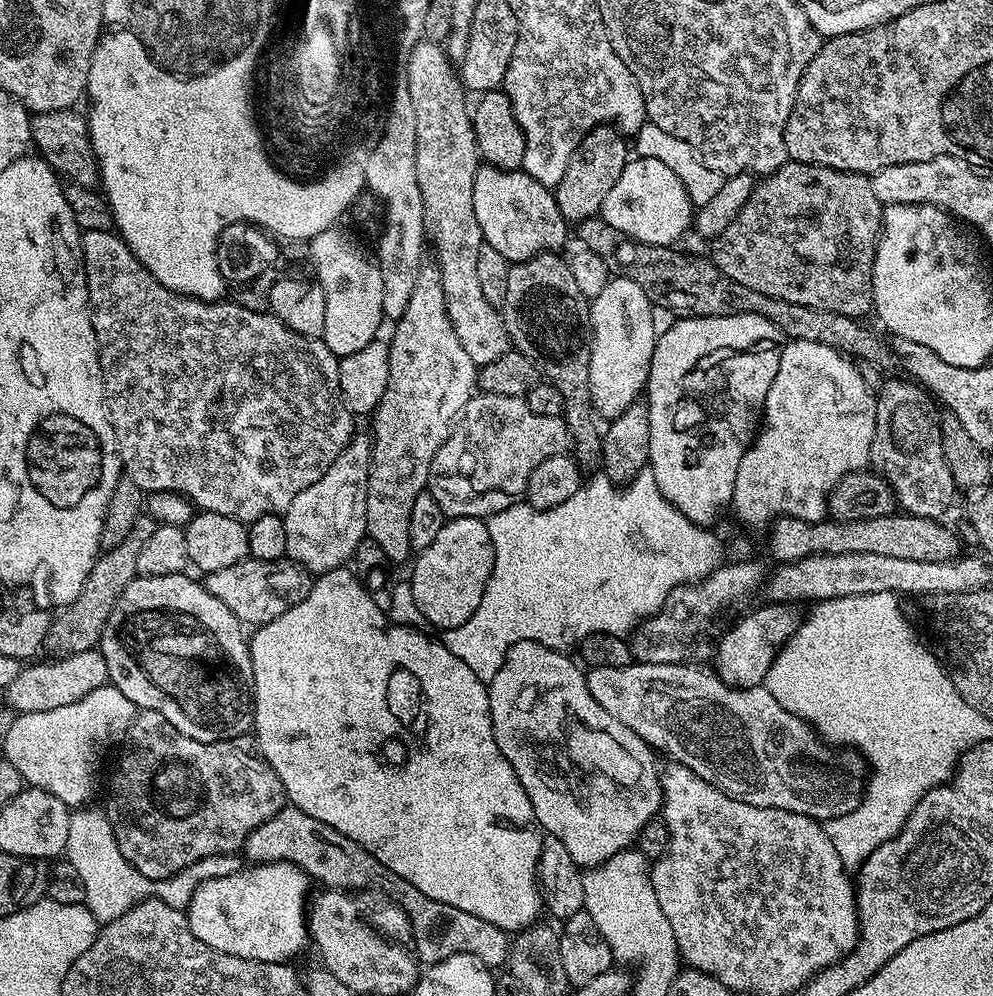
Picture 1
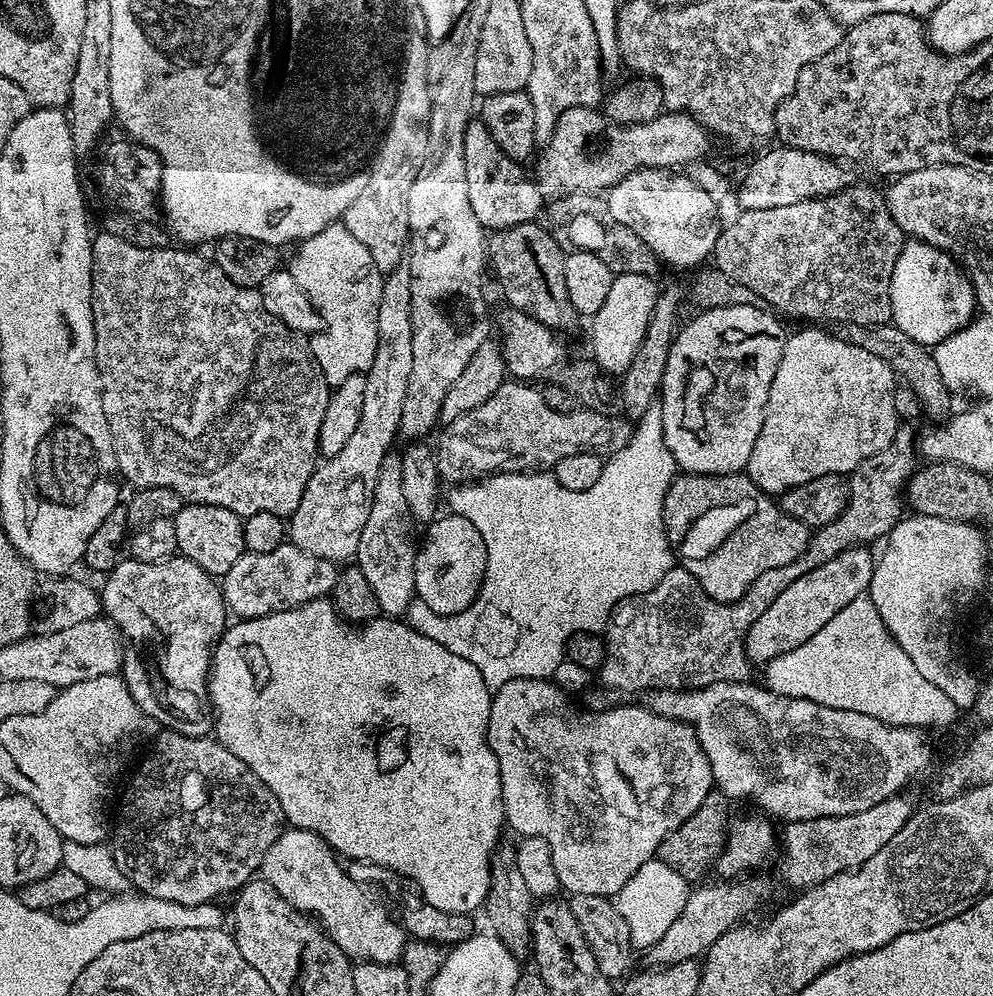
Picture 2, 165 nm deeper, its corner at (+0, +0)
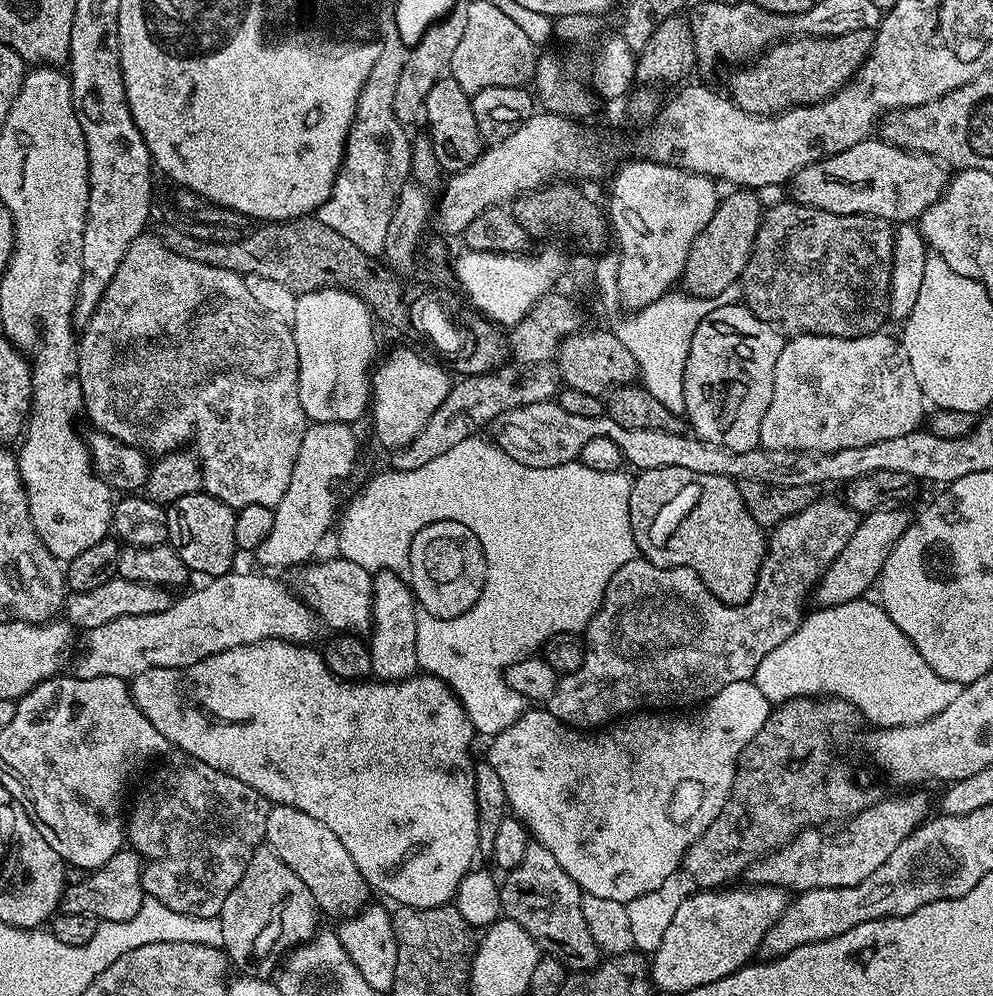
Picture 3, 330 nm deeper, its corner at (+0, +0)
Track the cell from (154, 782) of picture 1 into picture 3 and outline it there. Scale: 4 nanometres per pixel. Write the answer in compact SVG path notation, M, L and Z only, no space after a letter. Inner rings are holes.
M176 754L173 760L167 760L127 813L126 840L131 851L140 855L144 866L142 886L151 899L170 906L170 910L178 914L194 918L219 916L222 902L226 902L230 890L238 886L238 878L242 878L250 858L265 843L270 801L258 794L254 786L246 786L246 782L214 770L214 766L206 766L206 762L198 762L193 756Z

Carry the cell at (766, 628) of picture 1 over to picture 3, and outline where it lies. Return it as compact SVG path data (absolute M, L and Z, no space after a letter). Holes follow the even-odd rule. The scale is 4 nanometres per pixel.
M881 506L874 512L867 513L861 519L860 525L854 530L850 542L830 562L830 566L822 574L822 578L814 589L814 600L822 608L833 608L851 600L859 600L865 595L868 587L875 585L880 578L882 566L886 566L886 558L890 558L890 550L902 538L902 534L910 523L909 509L904 506Z

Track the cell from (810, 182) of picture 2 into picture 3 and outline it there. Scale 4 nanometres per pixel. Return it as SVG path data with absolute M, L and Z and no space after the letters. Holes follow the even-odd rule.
M869 138L842 150L833 156L826 156L808 166L802 166L790 180L790 196L797 204L805 204L818 210L830 210L834 214L866 214L889 222L912 222L928 209L946 187L945 169L939 160L901 148L883 138Z

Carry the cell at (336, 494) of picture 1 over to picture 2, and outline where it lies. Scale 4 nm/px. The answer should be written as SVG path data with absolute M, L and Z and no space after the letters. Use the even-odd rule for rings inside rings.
M402 262L395 270L384 276L384 285L382 286L382 298L376 300L376 349L374 350L374 362L368 365L368 371L364 376L366 382L366 395L362 398L362 418L358 418L358 427L354 430L342 450L338 454L327 457L312 473L310 482L306 482L306 490L302 494L302 502L298 502L298 510L290 517L290 523L287 525L286 532L290 537L291 543L296 544L297 548L304 550L306 554L314 555L315 558L324 558L335 562L348 562L355 557L358 550L358 538L362 538L362 526L366 526L366 518L370 518L370 506L374 502L374 488L378 486L378 474L384 465L384 459L389 456L393 449L392 439L397 439L400 423L402 422L402 406L406 403L406 386L410 386L410 369L414 366L414 350L411 345L412 327L410 326L410 270L407 263Z

